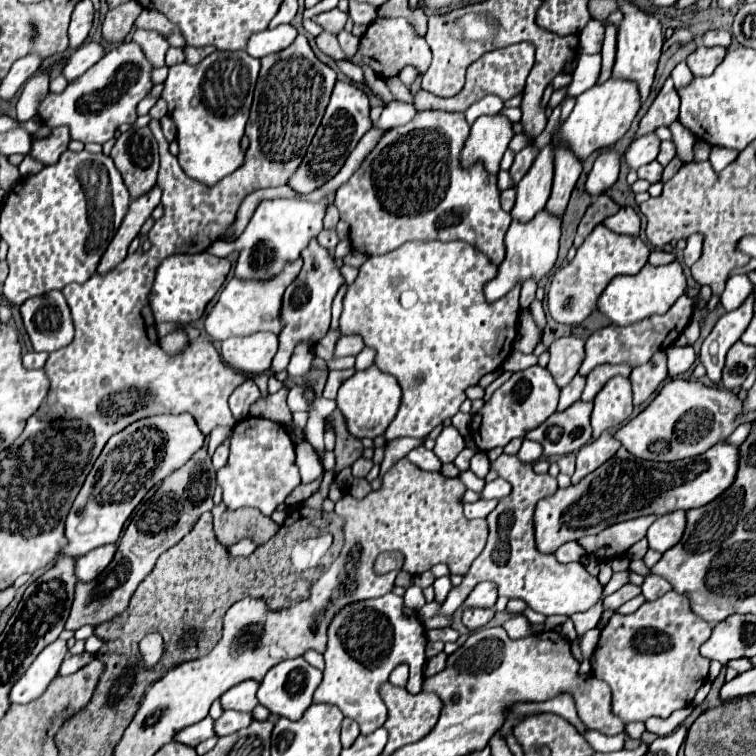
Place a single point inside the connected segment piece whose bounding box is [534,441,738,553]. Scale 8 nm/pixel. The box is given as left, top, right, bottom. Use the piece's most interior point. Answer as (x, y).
(625, 487)

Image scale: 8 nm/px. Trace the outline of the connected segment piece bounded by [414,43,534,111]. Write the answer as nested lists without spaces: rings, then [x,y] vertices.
[[[516,43],[516,45],[504,47],[504,49],[488,51],[486,55],[482,55],[482,57],[478,59],[478,63],[474,61],[474,63],[468,67],[466,85],[464,85],[464,89],[462,89],[458,95],[454,95],[454,97],[438,97],[438,95],[434,95],[434,93],[420,91],[420,93],[416,93],[416,97],[414,97],[414,105],[416,105],[418,111],[426,111],[426,109],[466,111],[472,103],[480,101],[480,99],[486,97],[486,95],[498,95],[502,101],[506,101],[506,99],[522,93],[524,83],[526,83],[526,77],[528,77],[532,65],[534,65],[534,45]]]

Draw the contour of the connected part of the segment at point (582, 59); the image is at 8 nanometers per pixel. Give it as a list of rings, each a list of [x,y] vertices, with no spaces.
[[[580,53],[576,69],[574,69],[574,79],[572,79],[566,95],[576,97],[582,91],[594,87],[598,73],[600,73],[600,61],[602,61],[602,53],[592,53],[592,55]]]

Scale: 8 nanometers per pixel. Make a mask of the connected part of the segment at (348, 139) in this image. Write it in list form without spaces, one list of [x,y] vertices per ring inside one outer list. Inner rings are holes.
[[[338,79],[334,85],[330,103],[326,107],[326,113],[322,117],[320,129],[316,131],[308,147],[308,153],[302,159],[302,165],[298,167],[298,173],[294,173],[294,179],[290,179],[288,185],[298,193],[310,193],[318,185],[324,185],[328,179],[332,179],[340,171],[346,157],[352,153],[354,145],[370,127],[372,127],[372,119],[370,119],[370,101],[366,91],[356,87],[354,83],[346,83]]]

